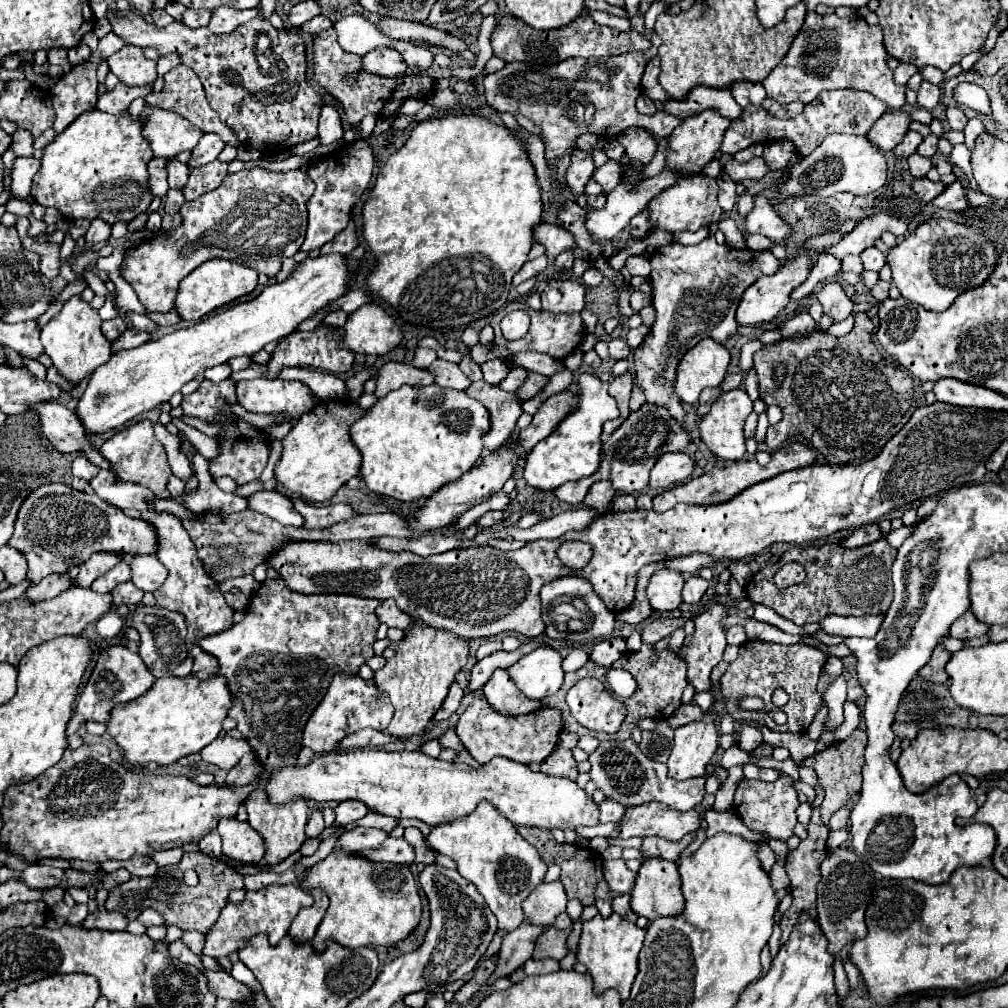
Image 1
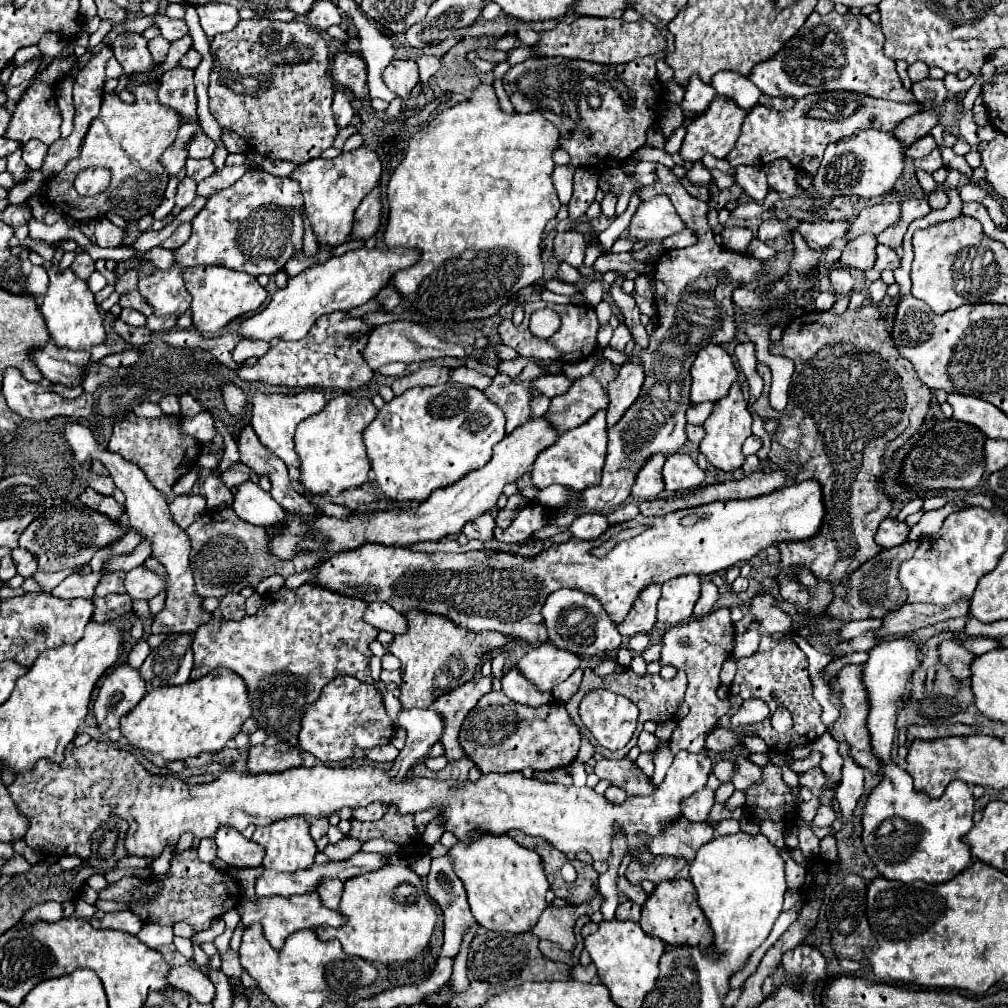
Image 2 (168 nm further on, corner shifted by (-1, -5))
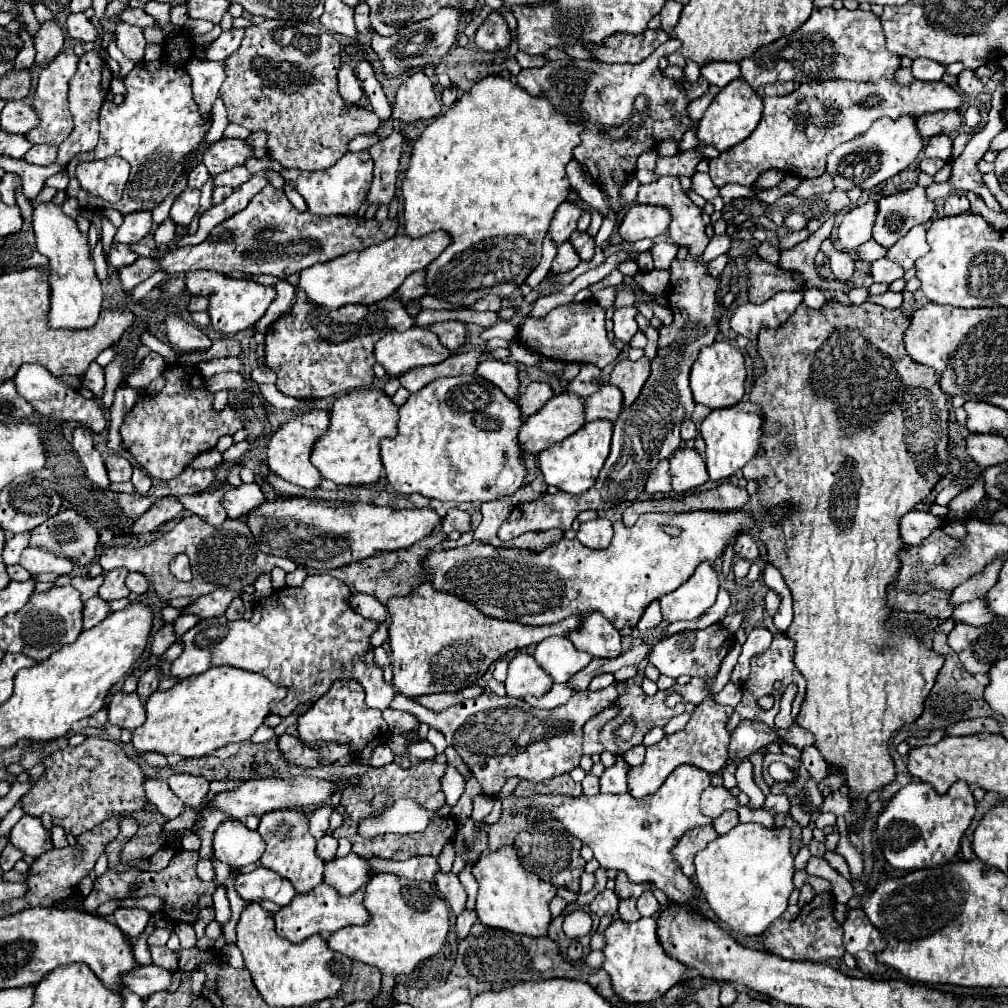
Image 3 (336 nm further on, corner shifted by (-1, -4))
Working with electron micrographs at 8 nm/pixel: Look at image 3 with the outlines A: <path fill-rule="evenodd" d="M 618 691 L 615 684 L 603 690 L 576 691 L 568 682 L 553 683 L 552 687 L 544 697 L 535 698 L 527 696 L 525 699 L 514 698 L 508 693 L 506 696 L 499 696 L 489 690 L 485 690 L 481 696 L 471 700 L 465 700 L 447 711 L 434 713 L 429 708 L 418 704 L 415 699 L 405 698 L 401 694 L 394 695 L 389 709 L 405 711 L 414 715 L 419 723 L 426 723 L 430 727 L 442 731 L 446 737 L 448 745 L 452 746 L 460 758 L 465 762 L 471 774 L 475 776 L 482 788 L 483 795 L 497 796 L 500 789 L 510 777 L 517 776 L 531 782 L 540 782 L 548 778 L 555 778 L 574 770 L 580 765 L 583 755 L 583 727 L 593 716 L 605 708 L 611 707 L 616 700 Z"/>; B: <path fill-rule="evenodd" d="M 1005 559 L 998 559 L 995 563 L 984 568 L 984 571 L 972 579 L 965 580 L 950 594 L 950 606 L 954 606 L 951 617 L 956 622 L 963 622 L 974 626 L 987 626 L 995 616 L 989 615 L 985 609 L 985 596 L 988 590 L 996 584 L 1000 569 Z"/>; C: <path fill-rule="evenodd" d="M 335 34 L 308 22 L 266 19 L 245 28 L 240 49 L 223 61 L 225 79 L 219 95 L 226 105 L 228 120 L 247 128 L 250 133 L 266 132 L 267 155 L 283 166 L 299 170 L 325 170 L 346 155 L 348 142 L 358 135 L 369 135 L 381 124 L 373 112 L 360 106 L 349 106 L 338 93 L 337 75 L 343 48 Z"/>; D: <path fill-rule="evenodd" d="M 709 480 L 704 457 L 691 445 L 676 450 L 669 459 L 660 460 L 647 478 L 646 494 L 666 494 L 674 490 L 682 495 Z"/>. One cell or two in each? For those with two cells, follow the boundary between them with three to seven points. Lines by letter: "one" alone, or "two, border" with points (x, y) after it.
A: two, border (576, 691), (561, 705), (550, 708), (540, 708), (524, 701)
B: two, border (984, 598), (965, 601), (954, 607)
C: one
D: two, border (669, 459), (668, 471), (670, 487), (672, 489)

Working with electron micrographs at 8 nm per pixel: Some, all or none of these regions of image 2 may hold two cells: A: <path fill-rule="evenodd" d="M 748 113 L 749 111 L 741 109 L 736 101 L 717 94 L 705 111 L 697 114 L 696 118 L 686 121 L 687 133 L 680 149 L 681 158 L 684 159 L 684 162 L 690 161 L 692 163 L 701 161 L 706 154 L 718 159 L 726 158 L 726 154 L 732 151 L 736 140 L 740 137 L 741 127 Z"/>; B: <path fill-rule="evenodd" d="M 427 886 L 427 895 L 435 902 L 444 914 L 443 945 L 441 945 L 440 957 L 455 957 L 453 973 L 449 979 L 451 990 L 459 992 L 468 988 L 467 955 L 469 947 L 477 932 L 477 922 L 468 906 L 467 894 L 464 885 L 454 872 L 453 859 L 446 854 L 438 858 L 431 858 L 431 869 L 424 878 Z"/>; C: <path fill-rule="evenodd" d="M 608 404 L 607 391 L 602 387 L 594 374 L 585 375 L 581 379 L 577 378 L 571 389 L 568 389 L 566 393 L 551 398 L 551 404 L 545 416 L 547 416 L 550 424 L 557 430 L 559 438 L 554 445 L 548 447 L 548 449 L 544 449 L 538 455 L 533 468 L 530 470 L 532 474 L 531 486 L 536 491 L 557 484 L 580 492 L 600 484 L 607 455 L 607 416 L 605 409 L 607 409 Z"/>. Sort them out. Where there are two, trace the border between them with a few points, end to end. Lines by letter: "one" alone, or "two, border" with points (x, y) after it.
A: one
B: two, border (474, 921), (463, 933), (455, 957)
C: two, border (604, 410), (598, 410), (578, 426), (559, 434)

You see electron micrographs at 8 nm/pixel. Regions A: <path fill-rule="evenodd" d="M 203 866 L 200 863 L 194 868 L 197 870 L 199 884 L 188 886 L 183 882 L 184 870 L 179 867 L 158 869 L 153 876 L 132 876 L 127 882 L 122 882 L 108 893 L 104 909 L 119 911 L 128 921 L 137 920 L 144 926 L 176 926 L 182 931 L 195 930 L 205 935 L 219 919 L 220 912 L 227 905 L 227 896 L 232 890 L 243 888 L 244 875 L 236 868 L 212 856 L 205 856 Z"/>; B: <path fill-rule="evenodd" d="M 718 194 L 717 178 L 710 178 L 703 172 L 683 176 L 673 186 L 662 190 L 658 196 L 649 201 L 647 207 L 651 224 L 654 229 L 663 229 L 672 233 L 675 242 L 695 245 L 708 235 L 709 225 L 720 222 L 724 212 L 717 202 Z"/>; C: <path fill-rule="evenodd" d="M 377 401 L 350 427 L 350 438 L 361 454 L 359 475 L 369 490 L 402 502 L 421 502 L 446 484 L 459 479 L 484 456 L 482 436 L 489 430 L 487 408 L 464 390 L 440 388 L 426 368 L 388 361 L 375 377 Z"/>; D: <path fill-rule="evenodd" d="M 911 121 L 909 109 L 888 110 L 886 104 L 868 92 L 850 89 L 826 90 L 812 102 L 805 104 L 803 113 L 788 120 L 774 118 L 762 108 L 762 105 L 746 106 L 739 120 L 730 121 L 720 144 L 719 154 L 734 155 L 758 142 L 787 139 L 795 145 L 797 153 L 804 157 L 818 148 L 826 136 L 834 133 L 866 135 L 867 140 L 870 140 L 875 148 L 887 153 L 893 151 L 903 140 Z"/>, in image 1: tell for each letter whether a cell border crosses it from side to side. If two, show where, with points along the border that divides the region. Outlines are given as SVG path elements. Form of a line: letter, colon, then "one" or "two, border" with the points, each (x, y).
A: two, border (136, 919), (146, 907), (151, 907), (163, 918), (167, 926)
B: two, border (707, 227), (700, 227), (694, 231), (679, 230), (672, 233)
C: two, border (433, 383), (423, 386), (400, 385), (378, 399)
D: two, border (888, 110), (870, 126), (866, 134)

